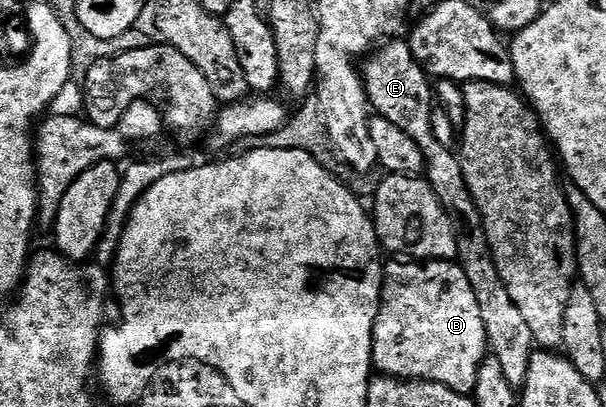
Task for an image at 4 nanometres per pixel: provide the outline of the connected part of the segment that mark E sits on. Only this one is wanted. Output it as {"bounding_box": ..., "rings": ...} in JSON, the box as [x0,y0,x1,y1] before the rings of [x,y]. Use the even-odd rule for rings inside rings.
{"bounding_box":[361,37,537,389],"rings":[[[395,37],[376,46],[362,60],[361,76],[363,88],[367,91],[367,102],[370,110],[378,118],[393,121],[393,125],[397,125],[401,133],[407,133],[413,141],[417,141],[423,154],[426,181],[447,210],[447,216],[450,217],[452,224],[457,228],[459,240],[457,262],[462,267],[465,277],[469,277],[469,285],[473,285],[477,305],[481,305],[481,321],[485,321],[490,354],[497,361],[501,361],[501,369],[505,369],[505,381],[509,381],[511,387],[521,389],[529,373],[531,354],[537,349],[533,341],[533,333],[529,333],[529,325],[525,317],[521,317],[521,309],[513,305],[509,297],[509,289],[505,289],[497,273],[497,265],[491,256],[491,247],[487,244],[483,218],[469,193],[460,156],[456,152],[454,155],[451,147],[441,145],[441,141],[433,137],[432,80],[413,57],[410,42],[403,40],[402,43],[401,40],[402,38]]]}

